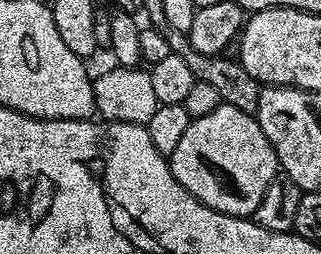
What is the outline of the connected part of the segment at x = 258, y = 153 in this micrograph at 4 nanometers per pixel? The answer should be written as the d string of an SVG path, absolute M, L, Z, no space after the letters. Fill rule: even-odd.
M223 103L214 111L210 111L210 115L192 118L178 147L174 147L170 154L170 164L174 179L178 179L178 183L182 183L182 187L186 187L186 191L190 191L190 195L194 195L206 207L231 217L247 218L255 214L258 203L262 203L262 195L266 195L266 187L270 187L280 169L280 161L276 157L274 147L270 139L266 139L255 116Z

